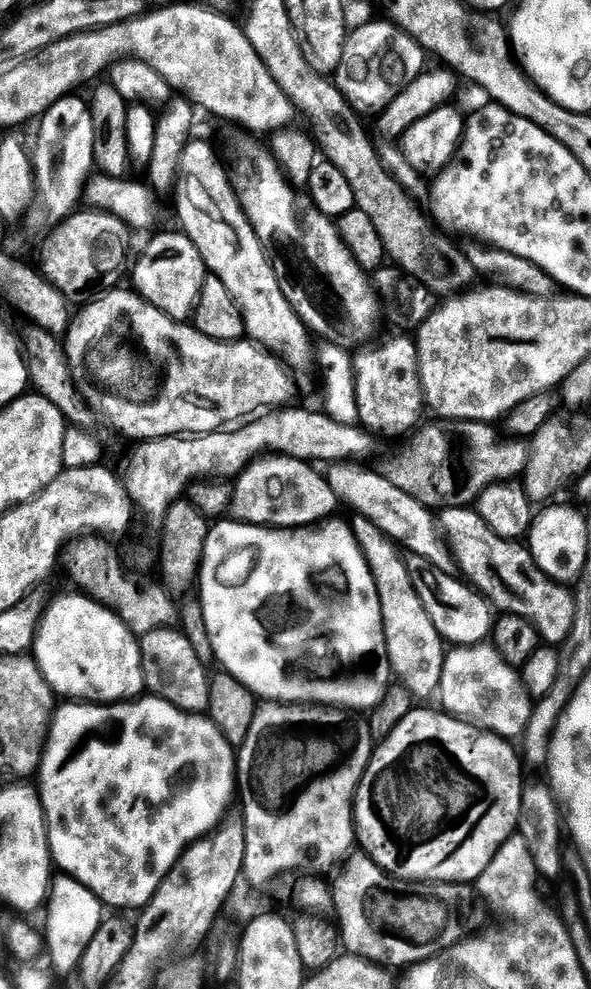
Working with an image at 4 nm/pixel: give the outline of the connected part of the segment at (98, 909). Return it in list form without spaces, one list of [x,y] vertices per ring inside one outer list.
[[[61,875],[51,881],[47,908],[46,956],[48,954],[58,971],[75,973],[79,969],[82,954],[86,954],[86,946],[90,946],[90,938],[94,938],[98,926],[106,918],[105,905],[71,876]]]

